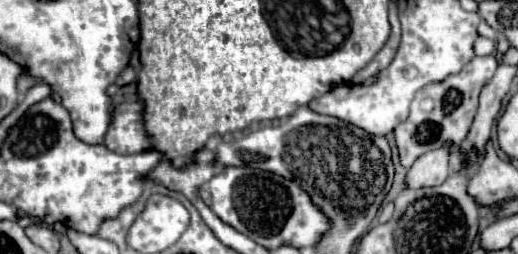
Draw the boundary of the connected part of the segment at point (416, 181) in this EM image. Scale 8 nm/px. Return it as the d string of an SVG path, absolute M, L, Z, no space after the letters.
M436 149L420 159L410 167L406 175L408 189L422 189L422 187L436 187L448 179L448 149Z

